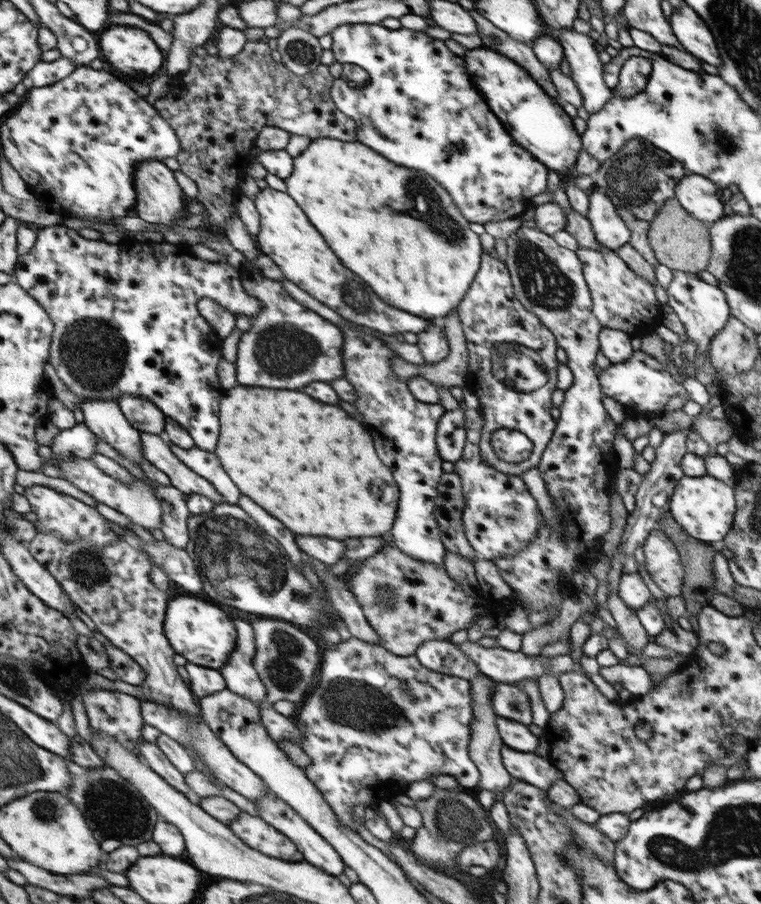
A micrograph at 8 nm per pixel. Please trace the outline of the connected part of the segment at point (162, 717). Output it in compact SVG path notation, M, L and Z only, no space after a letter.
M148 700L143 701L142 712L148 724L156 727L162 733L169 734L171 738L178 740L185 747L193 747L199 753L199 756L204 758L206 766L212 772L216 772L216 776L220 778L220 781L226 783L229 787L237 790L240 794L244 794L246 798L250 798L254 802L258 802L264 795L268 795L270 789L266 781L244 761L240 760L236 754L233 754L233 751L208 725L203 714L196 719L188 711L182 711L182 709L174 707L174 705Z

